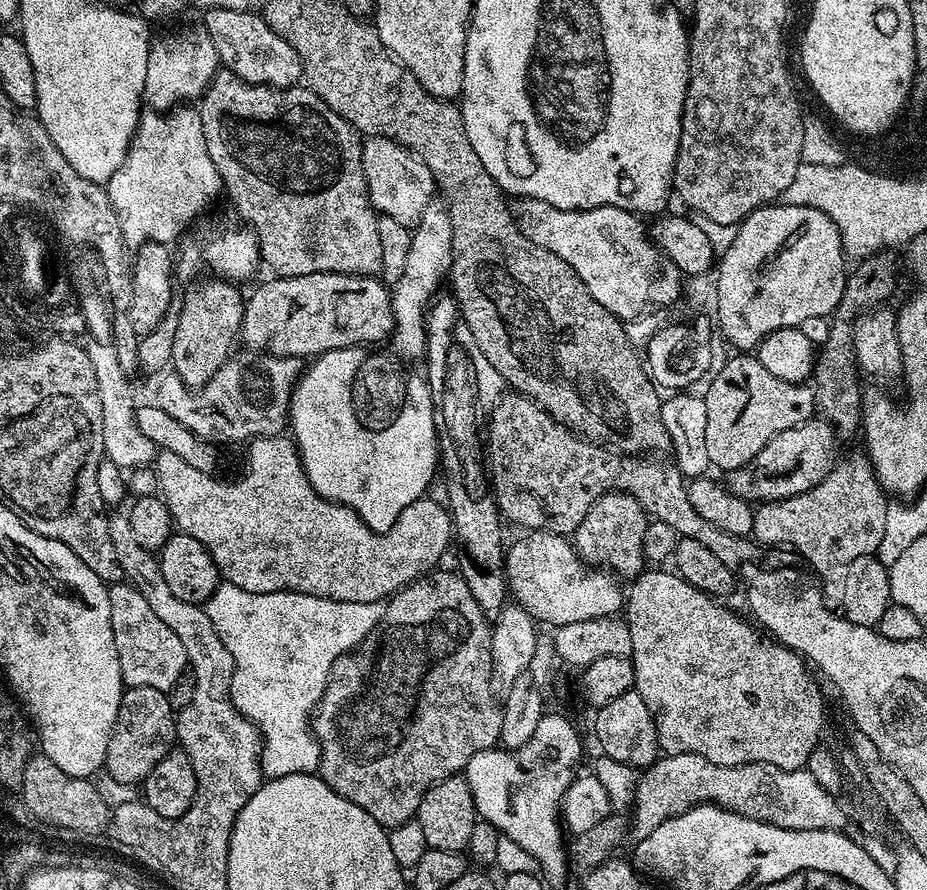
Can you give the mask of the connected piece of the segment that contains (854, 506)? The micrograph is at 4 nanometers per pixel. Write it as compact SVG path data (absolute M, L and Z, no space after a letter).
M863 451L843 460L844 457L832 465L828 476L818 482L818 486L785 500L761 503L754 511L751 535L757 545L785 544L805 556L816 571L815 579L829 610L843 609L852 564L858 562L858 558L878 552L890 503Z

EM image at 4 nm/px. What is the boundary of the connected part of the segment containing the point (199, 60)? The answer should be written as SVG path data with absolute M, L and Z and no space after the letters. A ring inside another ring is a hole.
M203 26L180 28L157 40L155 37L148 50L143 103L149 109L169 110L185 102L199 101L221 68L218 50L214 50L214 42L210 42L210 34Z

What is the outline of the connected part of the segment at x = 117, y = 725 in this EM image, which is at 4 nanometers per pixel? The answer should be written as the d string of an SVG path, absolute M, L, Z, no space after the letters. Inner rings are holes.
M150 686L128 688L120 703L118 718L114 722L114 730L110 734L110 746L106 750L104 768L107 775L123 784L143 785L150 770L154 770L154 766L158 766L158 762L162 762L162 758L166 758L166 754L173 751L174 745L177 743L176 713L177 709L173 708L172 703L169 702L167 692L154 690Z

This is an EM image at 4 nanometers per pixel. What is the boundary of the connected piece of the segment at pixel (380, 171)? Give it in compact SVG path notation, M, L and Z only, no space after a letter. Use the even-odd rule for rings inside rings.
M369 136L361 143L361 148L362 168L373 211L394 218L402 225L415 227L436 194L433 172L421 159L385 136Z

